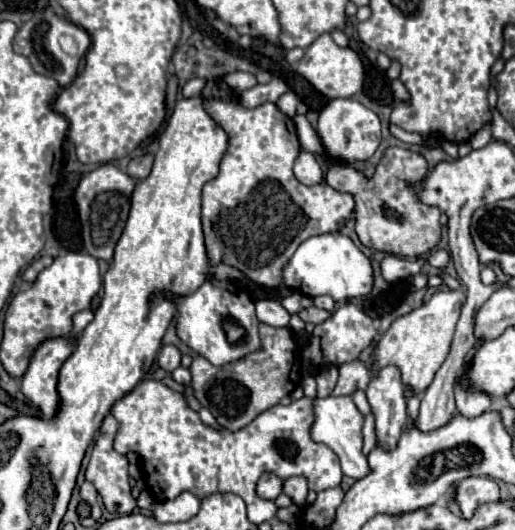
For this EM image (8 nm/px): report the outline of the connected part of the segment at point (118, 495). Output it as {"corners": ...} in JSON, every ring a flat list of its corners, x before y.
{"corners":[[107,416,99,428,99,436,97,436,97,442,93,446,93,452,91,452,91,460,89,460,89,466,87,466,87,472,85,472,85,478,87,482,91,482,97,492,101,494,103,498,103,504,105,508,111,512,111,514,131,514,133,508,137,506,135,504,135,498,131,494,131,484,129,484,129,474,127,474,127,458,123,454,119,454,115,448,113,448,113,440,119,432,119,422,115,420,115,416]]}

